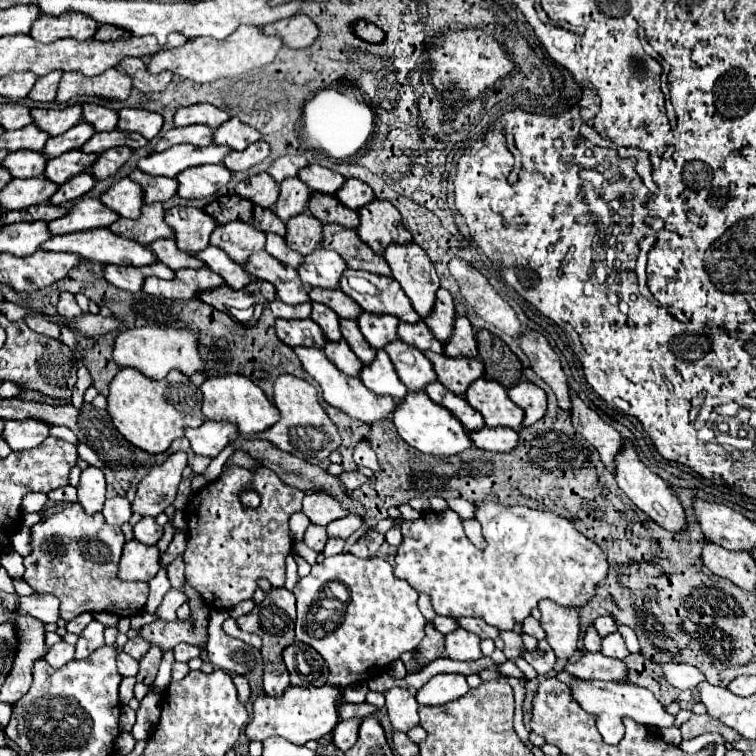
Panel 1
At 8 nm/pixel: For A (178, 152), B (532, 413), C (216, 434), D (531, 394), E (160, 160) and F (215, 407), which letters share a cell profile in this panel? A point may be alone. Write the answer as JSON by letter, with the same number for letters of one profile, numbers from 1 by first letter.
{"A":1,"B":2,"C":3,"D":2,"E":1,"F":4}

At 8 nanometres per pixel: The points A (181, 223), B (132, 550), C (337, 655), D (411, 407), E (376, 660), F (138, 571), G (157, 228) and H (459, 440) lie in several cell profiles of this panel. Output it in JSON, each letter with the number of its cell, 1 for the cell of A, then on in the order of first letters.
{"A":1,"B":2,"C":3,"D":4,"E":3,"F":2,"G":5,"H":4}

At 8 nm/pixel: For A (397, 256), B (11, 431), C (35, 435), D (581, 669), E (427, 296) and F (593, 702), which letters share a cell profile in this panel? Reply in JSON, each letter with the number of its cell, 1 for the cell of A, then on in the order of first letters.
{"A":1,"B":2,"C":2,"D":3,"E":1,"F":4}

